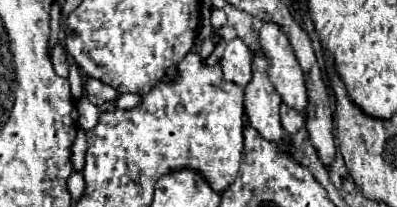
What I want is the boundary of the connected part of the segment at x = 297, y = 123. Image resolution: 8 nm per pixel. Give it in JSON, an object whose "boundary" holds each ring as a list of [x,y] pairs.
{"boundary":[[[286,103],[280,105],[280,123],[282,123],[282,127],[284,127],[286,133],[294,135],[300,127],[304,127],[304,119],[302,117],[304,117],[302,113],[298,113],[296,109],[288,107]]]}

